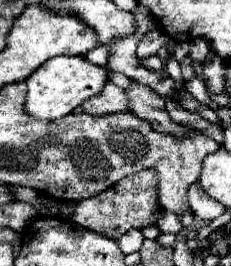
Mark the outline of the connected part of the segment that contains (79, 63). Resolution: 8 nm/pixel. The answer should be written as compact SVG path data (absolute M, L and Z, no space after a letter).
M57 56L39 66L25 82L29 88L25 102L27 114L39 120L57 120L73 112L87 98L101 94L101 90L109 82L109 70L85 60L83 56Z

